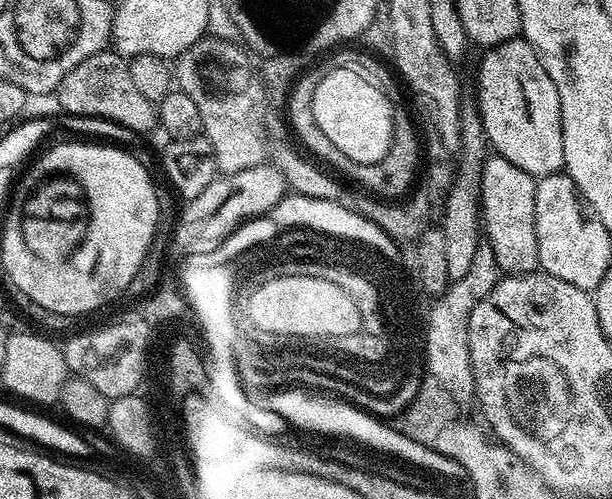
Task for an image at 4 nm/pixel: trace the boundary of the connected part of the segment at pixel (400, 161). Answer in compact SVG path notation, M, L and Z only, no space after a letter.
M307 72L294 83L293 91L289 93L287 101L289 124L293 127L293 132L297 135L298 142L302 144L300 147L306 153L309 151L310 154L308 153L308 155L310 157L318 156L322 161L317 160L322 165L328 166L327 164L330 164L334 168L332 171L338 177L344 178L343 176L346 176L347 179L354 180L359 187L366 188L369 192L374 192L372 195L380 198L382 201L393 202L398 198L404 197L414 187L413 179L416 176L418 179L419 165L423 160L423 144L419 139L419 132L417 136L416 130L413 129L413 120L409 117L408 110L400 108L400 106L394 107L393 141L387 150L387 154L383 154L383 158L379 158L379 162L374 164L360 164L351 158L347 158L347 154L343 154L339 150L339 146L335 146L331 142L331 138L327 138L327 134L323 134L323 130L319 130L319 126L315 122L315 110L313 109L314 94L313 76Z

